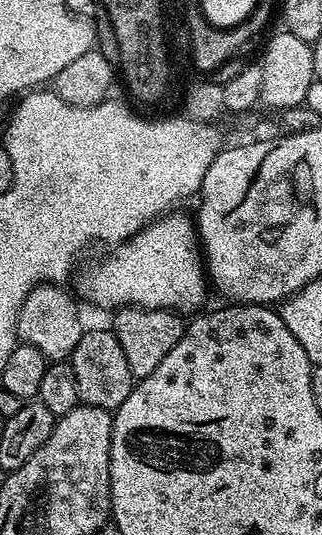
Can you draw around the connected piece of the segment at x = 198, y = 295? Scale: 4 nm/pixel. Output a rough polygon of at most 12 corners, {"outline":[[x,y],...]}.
{"outline":[[170,211],[85,269],[101,309],[200,310],[192,216]]}

